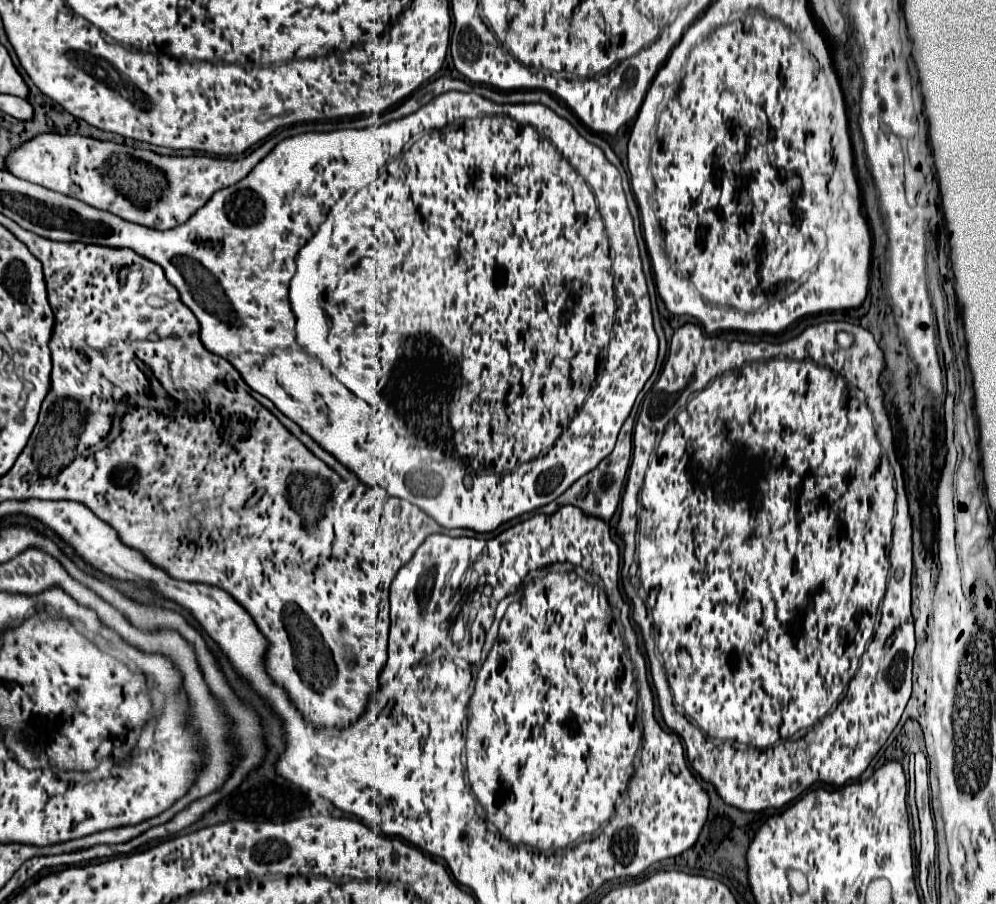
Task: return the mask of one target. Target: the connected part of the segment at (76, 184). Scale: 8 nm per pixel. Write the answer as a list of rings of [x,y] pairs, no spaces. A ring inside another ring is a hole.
[[[301,124],[287,128],[251,154],[241,158],[213,158],[213,156],[159,156],[149,150],[137,150],[127,144],[103,142],[87,136],[67,136],[43,132],[13,148],[5,156],[5,170],[27,182],[35,182],[49,190],[73,196],[93,208],[107,210],[124,220],[157,230],[169,230],[185,224],[199,208],[203,208],[211,194],[243,180],[277,142],[287,136],[317,130],[317,124]]]

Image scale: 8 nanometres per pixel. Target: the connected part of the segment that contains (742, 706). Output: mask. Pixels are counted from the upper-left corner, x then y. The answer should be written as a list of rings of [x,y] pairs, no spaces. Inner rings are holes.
[[[821,322],[817,326],[809,326],[799,336],[783,344],[770,344],[766,341],[727,342],[717,336],[705,334],[699,324],[685,324],[673,334],[667,362],[659,374],[659,380],[645,394],[641,414],[635,424],[633,462],[629,468],[627,488],[623,492],[621,520],[617,526],[617,530],[621,532],[625,540],[623,570],[621,570],[623,586],[633,604],[633,618],[641,626],[641,632],[645,638],[647,658],[651,664],[651,676],[653,676],[659,710],[663,714],[665,724],[683,738],[687,758],[691,766],[701,774],[701,778],[711,782],[727,804],[739,810],[745,810],[745,812],[783,808],[817,782],[829,784],[829,786],[841,786],[847,780],[861,776],[865,768],[869,766],[869,762],[873,760],[873,756],[879,752],[879,748],[887,742],[889,734],[899,724],[899,718],[911,696],[911,662],[913,662],[913,650],[915,650],[913,617],[909,612],[912,601],[913,530],[903,470],[897,459],[897,447],[891,421],[883,404],[884,393],[879,390],[877,383],[881,368],[883,368],[883,352],[877,346],[873,334],[861,326],[853,326],[847,322]],[[839,330],[853,332],[855,344],[851,348],[847,350],[839,348],[839,344],[835,342],[835,334]],[[661,430],[665,432],[661,436],[657,452],[653,454],[657,432]],[[639,504],[641,504],[639,516],[645,514],[645,524],[639,524],[637,562],[639,562],[641,588],[649,590],[649,596],[643,598],[647,606],[635,592],[635,584],[637,584],[635,534],[637,534]],[[887,556],[891,560],[891,580],[887,580],[889,576]]]

